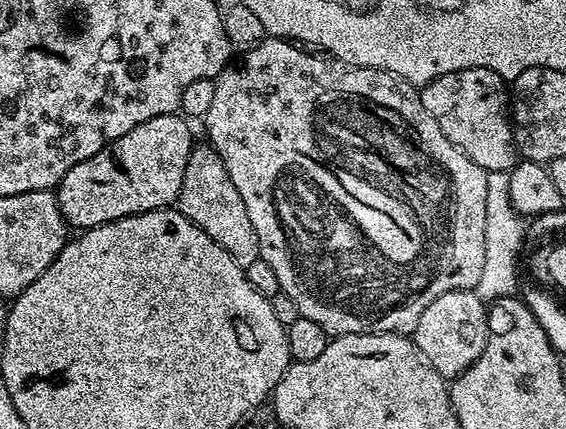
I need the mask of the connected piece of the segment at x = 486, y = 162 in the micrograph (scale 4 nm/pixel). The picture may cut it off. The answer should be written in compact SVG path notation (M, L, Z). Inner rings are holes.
M466 68L458 72L446 72L432 82L428 82L420 90L422 104L426 104L426 112L438 120L438 128L456 145L474 164L489 172L507 172L518 161L512 137L512 119L510 117L510 86L498 72L490 72L490 68Z

